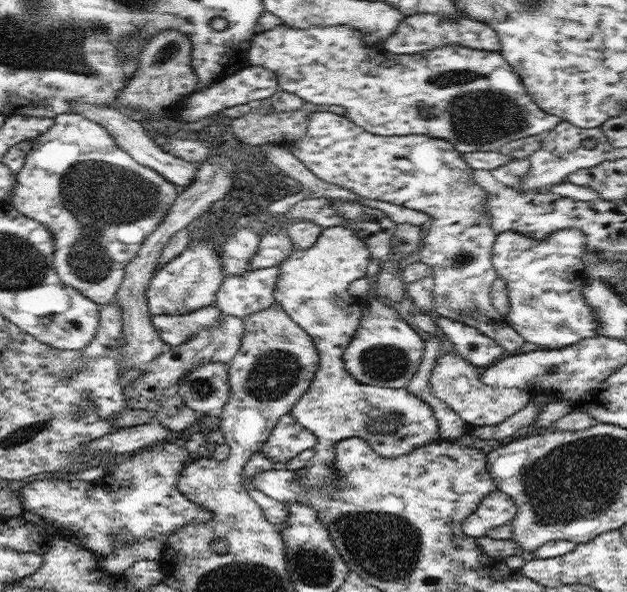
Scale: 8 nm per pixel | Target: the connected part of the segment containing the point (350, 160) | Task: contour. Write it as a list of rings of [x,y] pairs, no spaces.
[[[311,112],[304,138],[289,145],[291,153],[301,160],[319,179],[329,184],[351,190],[352,193],[371,200],[426,212],[432,217],[432,226],[422,242],[420,262],[433,270],[433,295],[436,314],[450,318],[458,324],[476,328],[492,337],[505,350],[514,352],[525,340],[516,333],[491,303],[490,287],[499,277],[492,264],[493,247],[497,232],[490,228],[490,218],[484,214],[486,192],[476,184],[474,169],[463,159],[452,142],[432,138],[430,135],[380,136],[354,124],[346,115],[332,112]]]

